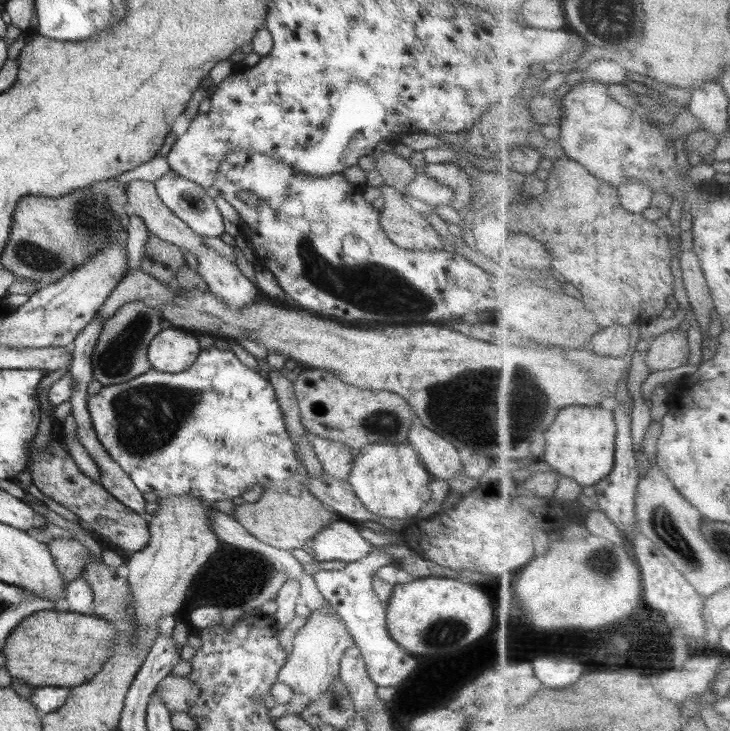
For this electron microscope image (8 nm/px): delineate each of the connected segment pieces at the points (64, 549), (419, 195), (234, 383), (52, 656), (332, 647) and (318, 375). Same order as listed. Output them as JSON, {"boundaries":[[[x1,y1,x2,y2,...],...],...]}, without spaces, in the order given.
{"boundaries":[[[77,538,54,539,48,543,48,550,62,579,67,583,80,577,90,558,88,547]],[[420,173,406,185,406,191,402,194,412,196,412,198,416,198,423,203,437,206,450,204,452,197,454,197,454,190,449,188,448,185]],[[216,346,201,348,196,356,196,360,186,370,172,374,162,372,156,369,150,369,145,374,124,382,123,384,114,384,112,386,103,386,98,393,87,398,88,412,92,419,92,426,98,440,106,449,106,452,121,466,133,483,144,494,156,494,158,498,170,497,170,495,192,495,215,506,219,500,235,500,238,501,244,491,252,485,262,485,264,488,277,484,279,481,294,478,296,468,298,468,298,457,294,453,294,443,290,439,290,433,286,430,283,412,281,411,277,394,274,387,268,379,262,378,260,372,244,365,231,350,219,349]],[[65,609,34,612,8,635,1,650,6,658,3,667,12,678,33,687,77,687,100,672,113,652,111,640,115,640,116,634,117,629,110,622,94,614,76,614]],[[328,602,322,611,312,611,308,622,298,630,293,640,292,654,287,659,288,664,284,666,284,670,280,669,278,680,287,684,292,691,300,692,308,698,310,704,314,704,320,692,339,678,341,659,346,648,354,645,354,640]],[[304,369,299,374,296,382,293,383,300,418,302,418,302,426,319,437,348,445,352,458,356,457,365,446,370,444,407,441,408,430,410,430,414,420,417,420,417,417,412,410,412,405,408,404,406,399,386,390,361,390,356,386,341,382,342,380,334,378,334,376,328,370,324,372,324,369]]]}

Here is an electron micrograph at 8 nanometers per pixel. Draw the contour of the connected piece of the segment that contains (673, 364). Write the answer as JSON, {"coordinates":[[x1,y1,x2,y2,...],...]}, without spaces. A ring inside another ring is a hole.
{"coordinates":[[676,328,651,341,650,350,645,358,654,372,660,372,688,364,690,352,692,348,688,340,688,332,686,329,682,332]]}

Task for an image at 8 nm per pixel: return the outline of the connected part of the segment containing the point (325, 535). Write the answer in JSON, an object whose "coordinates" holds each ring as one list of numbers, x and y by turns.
{"coordinates":[[338,518,309,540,310,552,318,562,356,562,372,552,373,546,360,534,360,524]]}

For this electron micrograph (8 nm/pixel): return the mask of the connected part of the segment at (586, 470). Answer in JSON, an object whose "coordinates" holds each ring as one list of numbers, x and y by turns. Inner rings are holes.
{"coordinates":[[574,405,562,410,552,430,548,430,548,448,540,448,544,467,554,466,552,469,560,470,584,486,597,485,616,468,618,434,616,413,603,405]]}

